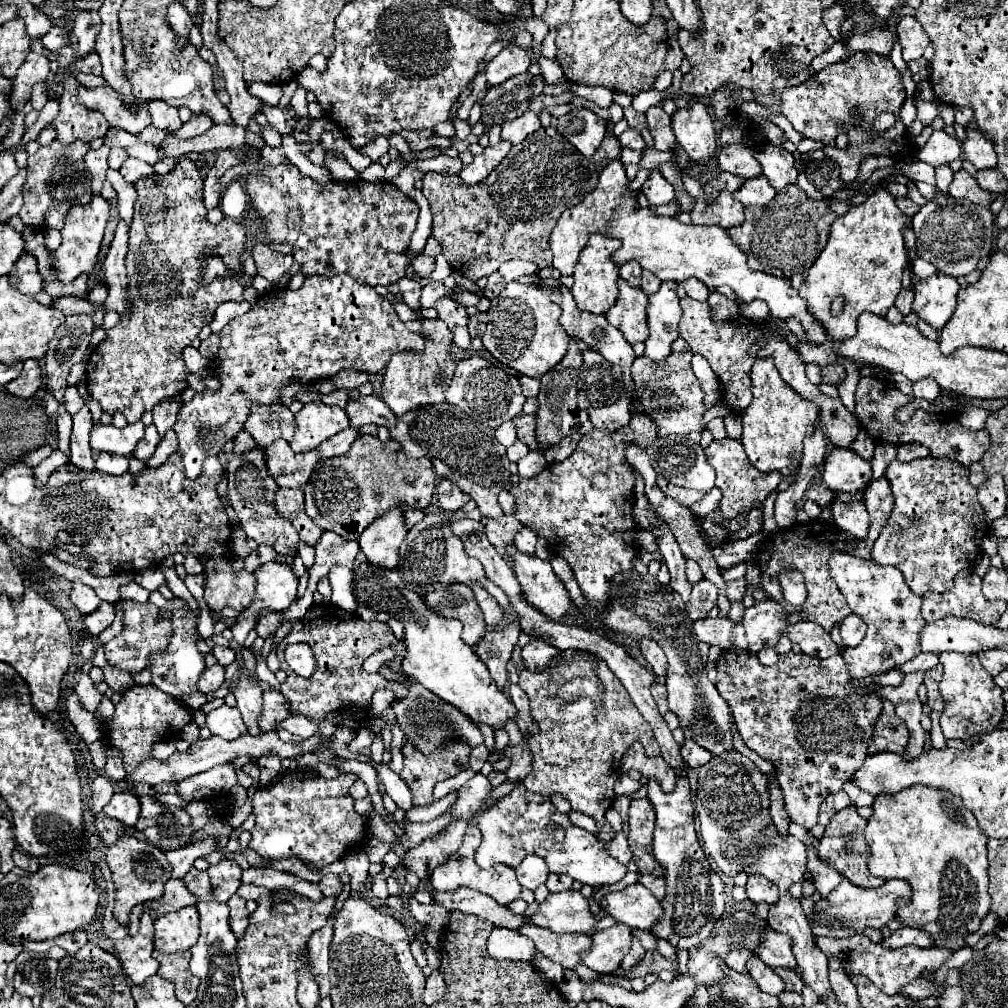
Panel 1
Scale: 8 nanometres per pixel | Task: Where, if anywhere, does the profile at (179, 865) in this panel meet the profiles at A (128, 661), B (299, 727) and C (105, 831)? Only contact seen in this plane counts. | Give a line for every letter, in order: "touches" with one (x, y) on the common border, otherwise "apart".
A: apart
B: apart
C: apart

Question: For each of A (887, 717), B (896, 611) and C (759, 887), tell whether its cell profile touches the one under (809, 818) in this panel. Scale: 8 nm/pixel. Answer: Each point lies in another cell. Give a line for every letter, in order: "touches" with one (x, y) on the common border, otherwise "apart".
A: touches (873, 727)
B: touches (846, 666)
C: apart

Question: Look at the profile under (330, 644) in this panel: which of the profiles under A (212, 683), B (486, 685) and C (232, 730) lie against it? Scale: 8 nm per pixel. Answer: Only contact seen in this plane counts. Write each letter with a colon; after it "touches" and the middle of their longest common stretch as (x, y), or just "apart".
A: apart
B: touches (404, 655)
C: apart

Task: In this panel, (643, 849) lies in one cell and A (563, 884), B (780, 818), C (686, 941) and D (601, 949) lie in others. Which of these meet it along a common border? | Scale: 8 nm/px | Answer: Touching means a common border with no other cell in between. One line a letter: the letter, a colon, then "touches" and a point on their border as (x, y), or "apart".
A: apart
B: apart
C: touches (652, 837)
D: apart

